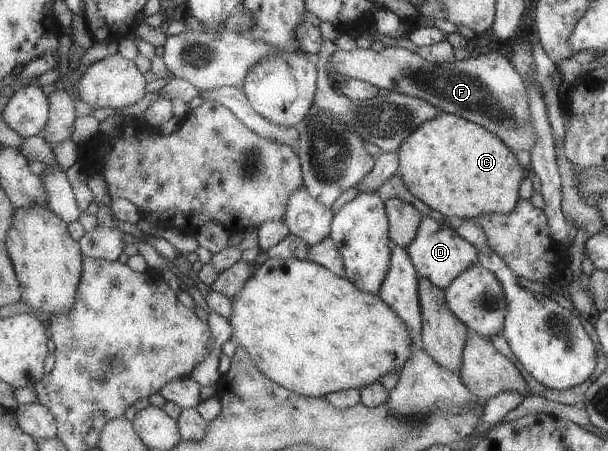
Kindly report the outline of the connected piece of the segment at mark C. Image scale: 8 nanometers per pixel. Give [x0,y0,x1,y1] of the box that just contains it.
[396,112,524,219]

